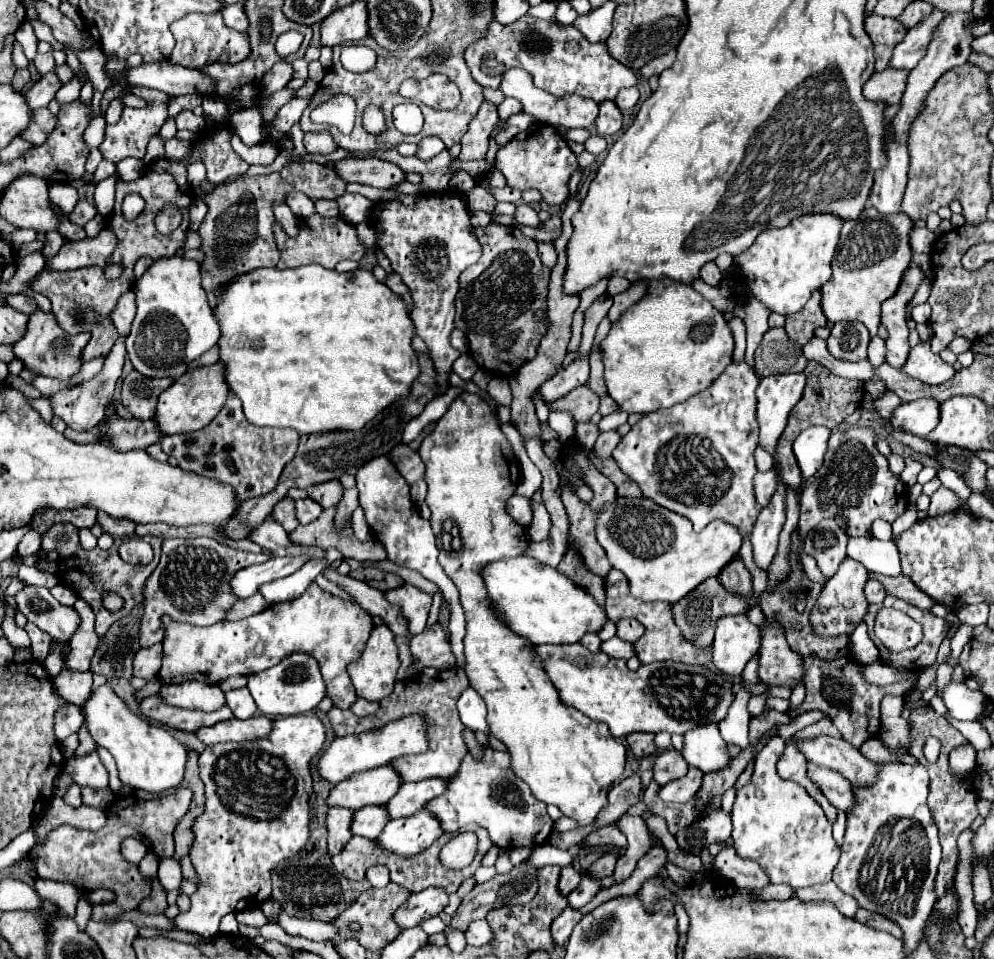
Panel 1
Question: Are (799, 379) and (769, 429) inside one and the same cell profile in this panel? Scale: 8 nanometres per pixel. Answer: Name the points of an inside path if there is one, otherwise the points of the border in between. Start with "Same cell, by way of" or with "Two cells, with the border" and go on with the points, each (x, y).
Same cell, by way of (794, 396)

